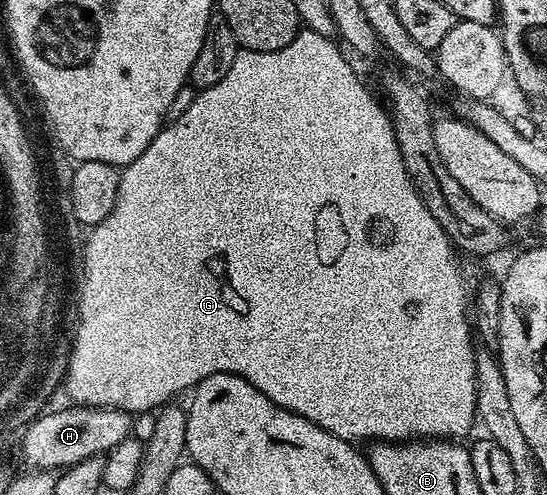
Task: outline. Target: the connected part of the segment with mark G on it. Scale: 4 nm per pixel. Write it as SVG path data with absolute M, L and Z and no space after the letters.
M303 28L303 29L302 29L302 30L301 30L301 31L299 31L299 33L297 33L297 34L296 34L296 35L295 35L295 36L294 36L294 38L293 38L293 39L292 39L292 43L288 43L288 47L284 47L284 48L283 48L283 49L281 49L281 50L280 50L280 51L252 51L252 50L251 50L251 49L244 49L244 48L239 48L239 51L238 51L238 54L237 54L237 55L236 55L236 59L235 59L235 60L234 60L234 62L233 62L233 63L232 63L232 67L231 67L231 68L230 68L230 70L228 70L228 75L224 75L224 79L220 79L220 83L216 83L216 87L208 87L208 88L207 88L207 89L203 89L203 90L201 90L201 91L198 91L198 92L195 92L195 95L194 95L194 102L193 102L193 103L192 103L192 107L188 107L188 111L184 111L184 115L180 115L180 119L176 119L176 120L175 120L175 121L172 121L172 122L169 122L169 124L167 124L167 125L166 125L166 126L165 126L165 127L164 127L164 128L163 128L163 129L161 129L161 131L160 131L160 132L158 132L158 134L157 134L157 135L156 135L156 139L152 139L152 143L148 143L148 147L147 147L147 148L146 148L146 149L145 149L145 151L144 151L144 152L142 152L142 154L141 154L141 155L139 155L139 156L138 156L138 157L137 157L137 158L136 158L136 160L135 160L135 161L134 161L134 162L133 162L133 163L131 163L131 164L130 164L130 165L127 165L127 166L125 166L125 168L123 168L123 169L122 169L122 170L121 170L121 173L120 173L120 176L119 176L119 179L118 179L118 190L117 190L117 191L116 191L116 203L115 203L115 204L114 204L114 206L113 206L113 207L112 207L112 211L111 211L111 212L110 212L110 214L109 214L109 215L108 215L108 219L104 219L104 220L103 220L103 221L101 221L101 223L100 223L100 224L98 224L98 225L96 225L96 226L93 226L93 228L91 228L91 229L90 229L90 230L89 230L89 233L90 233L90 238L88 238L88 239L87 239L87 241L86 241L86 250L84 250L84 251L83 251L83 253L82 253L82 290L80 290L80 291L79 291L79 293L78 293L78 334L76 334L76 335L75 335L75 337L74 337L74 341L73 341L73 337L72 337L72 348L71 348L71 349L70 349L70 350L69 350L69 353L68 353L68 358L69 358L69 365L68 365L68 366L67 366L67 368L66 368L66 369L65 369L65 380L64 380L64 391L65 391L65 389L66 389L66 393L67 393L67 395L68 395L68 396L70 396L70 397L71 397L71 399L72 399L72 400L70 400L70 401L71 401L71 402L73 402L73 404L74 404L74 405L75 405L75 406L103 406L103 407L113 407L113 408L116 408L116 409L123 409L123 410L126 410L126 412L128 412L128 413L129 413L129 414L131 414L131 415L137 415L137 414L140 414L140 413L145 413L145 412L147 412L147 411L154 411L154 410L157 410L157 409L158 409L158 408L159 408L159 407L161 407L161 406L163 406L163 405L165 405L165 404L167 404L167 402L169 402L169 401L170 401L170 400L171 400L171 399L174 399L174 398L177 398L177 397L174 397L174 396L176 396L176 395L177 395L177 393L182 393L182 392L184 392L184 391L185 391L185 389L186 389L186 392L187 392L187 391L190 391L190 390L193 390L193 388L194 388L194 386L195 386L195 385L199 385L199 384L200 384L200 383L201 383L201 382L202 382L202 381L203 381L203 380L204 380L204 379L208 379L208 375L216 375L216 374L217 374L217 373L235 373L235 374L236 374L236 375L240 375L240 376L241 376L241 377L243 377L243 378L244 378L244 379L248 379L248 383L252 383L252 387L256 387L256 388L257 388L257 389L258 389L258 390L259 390L259 391L261 391L261 392L262 392L262 393L263 393L263 394L264 394L264 395L268 395L268 399L272 399L272 403L273 403L273 404L274 404L274 405L279 405L279 406L280 406L280 407L284 407L284 408L285 408L285 409L287 409L287 410L288 410L288 411L292 411L292 412L293 412L293 413L295 413L295 414L296 414L296 415L304 415L304 419L308 419L308 420L309 420L309 421L311 421L311 422L312 422L312 423L316 423L316 424L317 424L317 425L319 425L319 426L320 426L320 427L324 427L324 431L328 431L328 432L329 432L329 433L331 433L331 434L332 434L332 435L336 435L336 436L337 436L337 437L339 437L339 438L340 438L340 439L344 439L344 440L345 440L345 441L349 441L349 442L351 442L351 443L362 443L362 442L358 442L358 441L366 441L366 442L365 442L365 443L370 443L370 442L374 442L374 443L410 443L410 442L413 442L413 441L414 441L414 440L415 440L415 439L462 439L462 436L464 436L464 435L465 435L465 433L466 433L466 432L468 432L468 431L469 431L469 429L470 429L470 428L472 428L472 427L473 427L473 425L476 425L476 414L477 414L477 411L478 411L478 408L477 408L477 407L476 407L476 367L475 367L475 366L474 366L474 350L475 350L475 348L476 348L476 342L474 342L474 341L473 341L473 339L472 339L472 338L470 338L470 329L471 329L471 333L472 333L472 321L471 321L471 318L470 318L470 321L469 321L469 319L468 319L468 318L466 318L466 309L467 309L467 313L468 313L468 289L467 289L467 293L466 293L466 281L465 281L465 279L464 279L464 278L462 278L462 269L461 269L461 267L460 267L460 266L458 266L458 257L459 257L459 254L458 254L458 253L457 253L457 252L456 252L456 250L455 250L455 247L454 247L454 245L453 245L453 243L451 243L451 241L450 241L450 240L449 240L449 239L448 239L448 235L447 235L447 234L446 234L446 233L445 233L445 232L444 232L444 231L443 231L443 229L442 229L442 228L441 228L441 227L440 227L440 223L436 223L436 219L432 219L432 211L428 211L428 210L427 210L427 209L426 209L426 208L425 208L425 207L424 207L424 203L423 203L423 202L422 202L422 200L421 200L421 199L420 199L420 195L419 195L419 194L418 194L418 193L417 193L417 191L415 191L415 189L414 189L414 185L413 185L413 184L412 184L412 183L411 183L411 181L410 181L410 176L409 176L409 175L408 175L408 171L407 171L407 170L406 170L406 168L405 168L405 167L404 167L404 159L403 159L403 158L402 158L402 156L401 156L401 155L400 155L400 147L399 147L399 146L398 146L398 144L397 144L397 143L396 143L396 135L395 135L395 134L394 134L394 124L393 124L393 123L391 123L391 122L390 122L390 114L389 114L389 112L387 112L387 110L386 110L386 109L385 109L385 108L384 108L384 105L383 105L383 102L382 102L382 101L381 101L381 100L379 100L379 101L380 101L380 102L378 102L378 101L377 101L377 99L376 99L376 98L374 98L374 97L373 97L373 95L372 95L372 94L370 94L370 89L369 89L369 87L368 87L368 86L366 86L366 85L365 85L365 83L364 83L364 82L362 82L362 81L361 81L361 79L360 79L360 78L358 78L358 73L357 73L357 71L356 71L356 70L354 70L354 69L353 69L353 67L352 67L352 66L350 66L350 65L349 65L349 63L348 63L348 62L346 62L346 57L345 57L345 55L344 55L344 54L342 54L342 51L344 51L344 49L343 49L343 46L342 46L342 45L341 45L341 44L339 44L339 42L338 42L338 41L337 41L337 40L335 40L335 38L334 38L334 37L333 37L333 36L330 36L330 35L327 35L327 34L325 34L325 33L317 33L317 32L316 32L316 31L312 31L312 30L311 30L311 29L308 29L308 28Z

